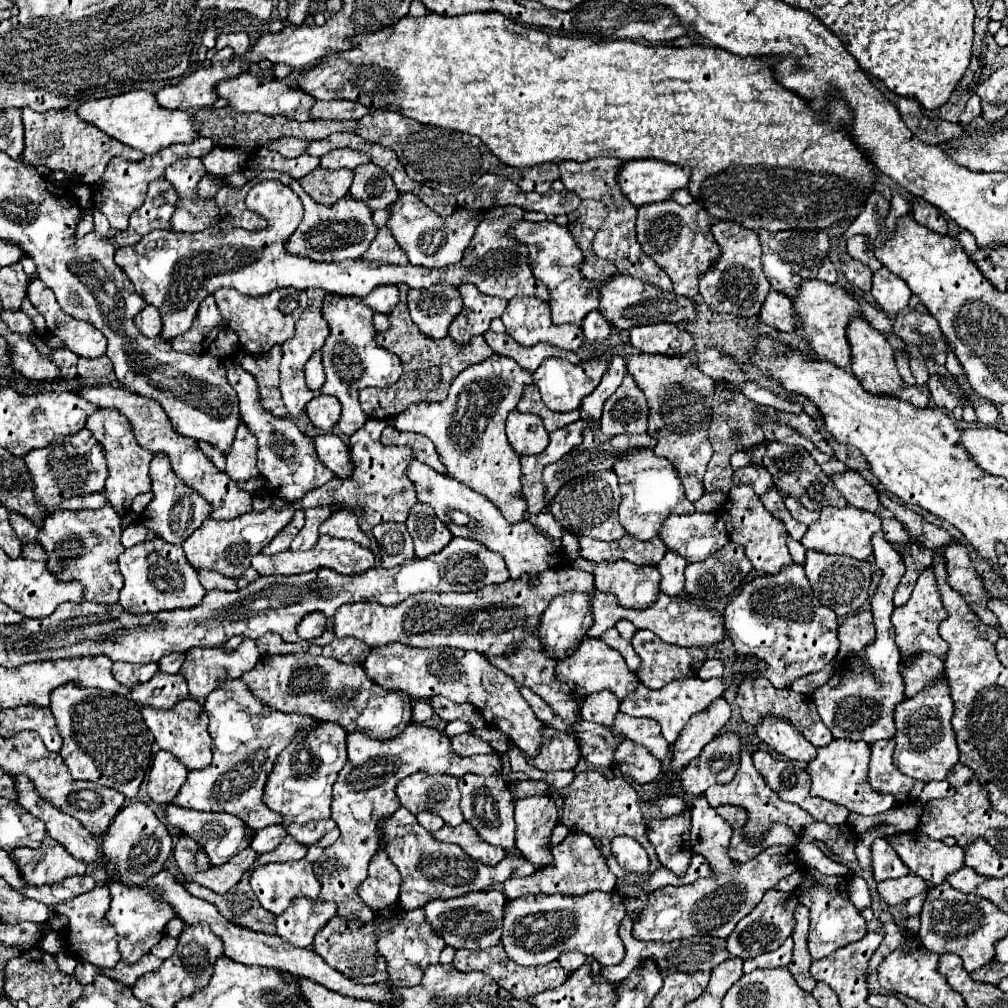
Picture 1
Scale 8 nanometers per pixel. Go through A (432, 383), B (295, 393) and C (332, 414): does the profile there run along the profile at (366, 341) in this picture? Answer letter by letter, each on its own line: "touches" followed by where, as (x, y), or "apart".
A: touches (383, 386)
B: touches (324, 320)
C: touches (338, 402)

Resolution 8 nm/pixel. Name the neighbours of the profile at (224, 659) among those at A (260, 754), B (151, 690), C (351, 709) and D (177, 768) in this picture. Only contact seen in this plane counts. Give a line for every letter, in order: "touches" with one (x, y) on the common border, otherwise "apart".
A: touches (218, 683)
B: touches (186, 683)
C: touches (251, 668)
D: apart

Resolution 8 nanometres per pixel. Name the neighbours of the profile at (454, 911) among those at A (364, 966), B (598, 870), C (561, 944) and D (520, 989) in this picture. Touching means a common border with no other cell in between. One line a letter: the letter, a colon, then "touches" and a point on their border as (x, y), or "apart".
A: apart
B: touches (504, 893)
C: touches (502, 921)
D: touches (477, 949)

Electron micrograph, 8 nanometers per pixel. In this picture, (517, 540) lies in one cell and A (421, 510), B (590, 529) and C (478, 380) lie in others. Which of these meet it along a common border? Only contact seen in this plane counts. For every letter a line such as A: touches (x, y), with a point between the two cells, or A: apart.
A: touches (437, 517)
B: touches (531, 523)
C: touches (486, 498)

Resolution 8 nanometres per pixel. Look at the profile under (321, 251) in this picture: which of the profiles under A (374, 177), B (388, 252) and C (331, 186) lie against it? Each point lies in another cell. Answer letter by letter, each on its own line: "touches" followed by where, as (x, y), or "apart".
A: touches (361, 201)
B: touches (371, 242)
C: touches (318, 202)

